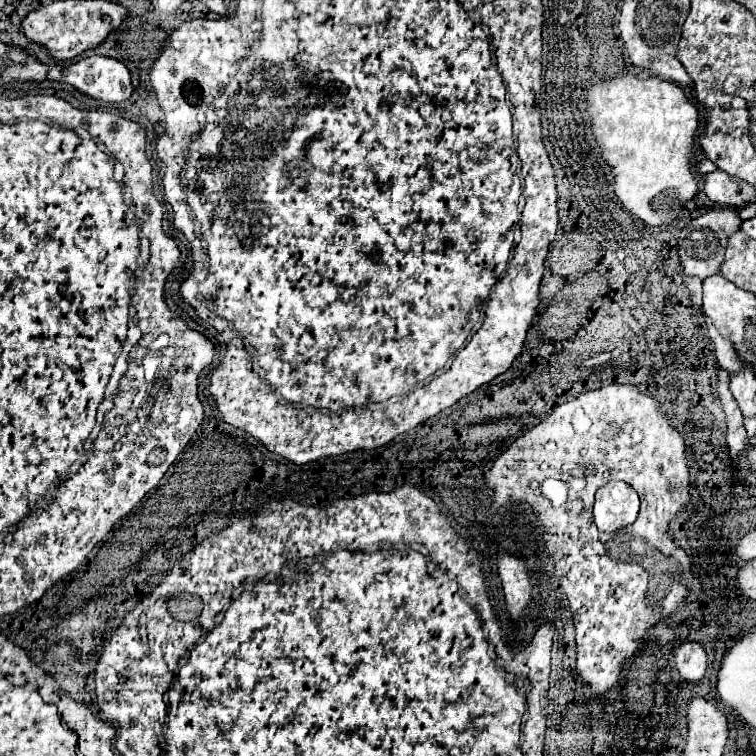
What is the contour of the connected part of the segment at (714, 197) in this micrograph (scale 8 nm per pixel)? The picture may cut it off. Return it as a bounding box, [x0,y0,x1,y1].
[703,170,755,208]

